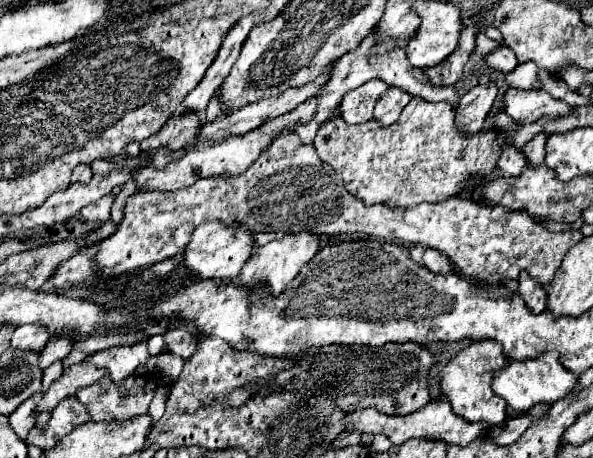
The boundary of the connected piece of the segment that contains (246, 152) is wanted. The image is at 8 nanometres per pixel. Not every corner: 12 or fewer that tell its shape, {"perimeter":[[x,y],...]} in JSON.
{"perimeter":[[317,99],[249,135],[197,143],[139,189],[177,191],[209,175],[237,175],[285,131],[317,113]]}

